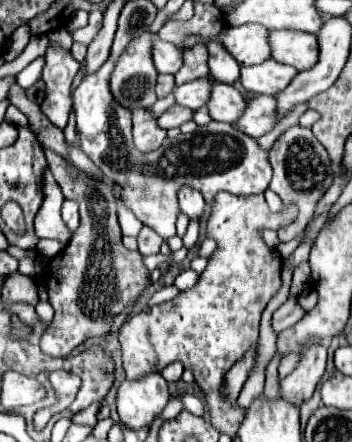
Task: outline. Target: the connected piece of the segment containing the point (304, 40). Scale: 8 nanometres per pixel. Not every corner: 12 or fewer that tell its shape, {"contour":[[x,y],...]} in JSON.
{"contour":[[270,30],[272,58],[308,70],[318,60],[314,34]]}

